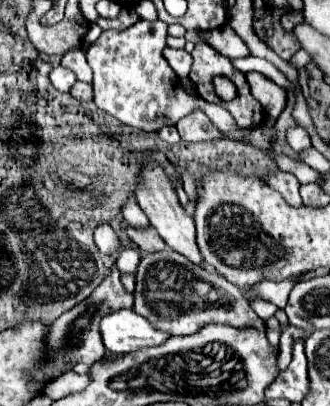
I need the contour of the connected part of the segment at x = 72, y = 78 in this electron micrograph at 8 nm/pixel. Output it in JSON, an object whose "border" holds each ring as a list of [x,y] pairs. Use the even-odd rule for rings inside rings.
{"border":[[[58,66],[58,68],[52,70],[50,80],[52,80],[52,84],[54,84],[56,90],[60,90],[60,92],[70,92],[70,88],[74,86],[74,82],[76,82],[78,78],[76,78],[76,74],[74,74],[72,70],[68,70],[68,68],[64,68],[64,66]]]}

